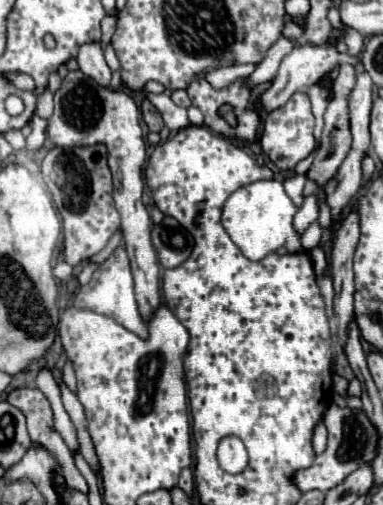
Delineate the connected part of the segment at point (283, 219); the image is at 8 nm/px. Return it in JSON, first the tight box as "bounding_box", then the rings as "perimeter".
{"bounding_box":[222,180,302,262],"perimeter":[[[260,180],[248,186],[242,186],[236,190],[224,204],[222,212],[222,224],[232,238],[232,242],[242,250],[242,254],[254,262],[262,260],[270,252],[276,252],[278,248],[286,248],[292,252],[302,252],[300,234],[296,232],[292,218],[296,214],[294,202],[286,196],[282,182],[278,180]]]}

